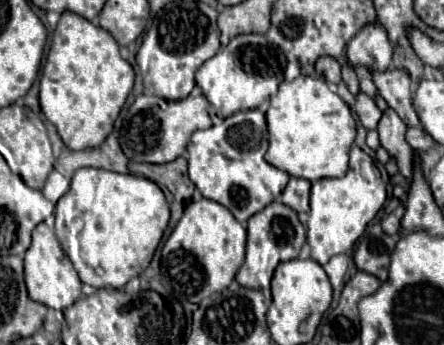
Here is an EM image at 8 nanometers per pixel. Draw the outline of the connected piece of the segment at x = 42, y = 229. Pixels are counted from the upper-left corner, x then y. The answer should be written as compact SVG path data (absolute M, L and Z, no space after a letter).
M44 222L38 224L32 232L32 244L24 256L24 270L26 270L26 286L30 298L48 308L64 310L72 306L82 294L82 280L78 278L68 256L62 252L54 230L50 230Z

